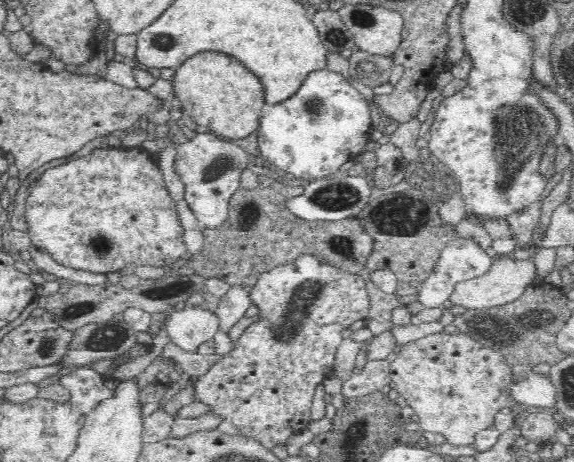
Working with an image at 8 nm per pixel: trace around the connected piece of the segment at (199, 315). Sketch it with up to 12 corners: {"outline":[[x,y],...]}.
{"outline":[[204,305],[168,312],[171,342],[197,351],[213,340],[218,319]]}

